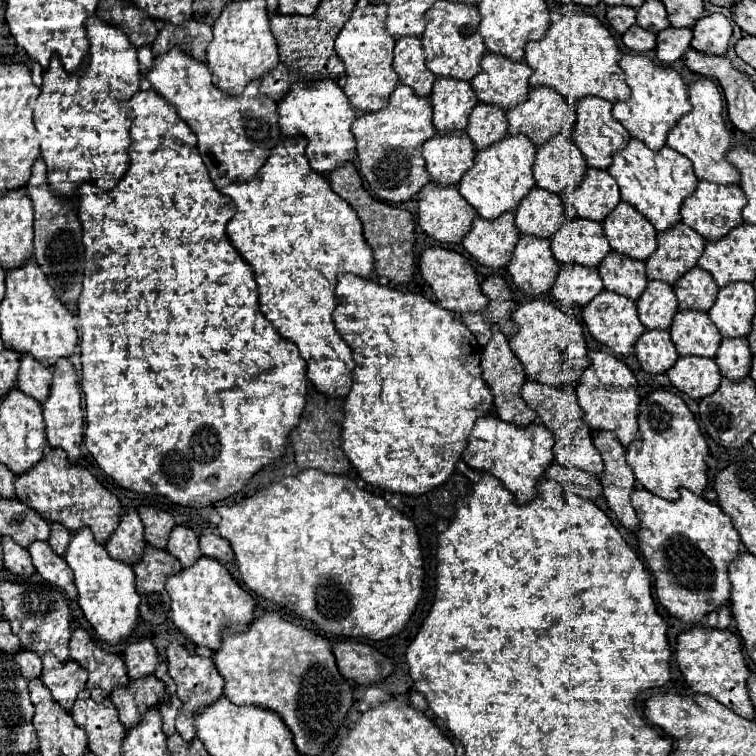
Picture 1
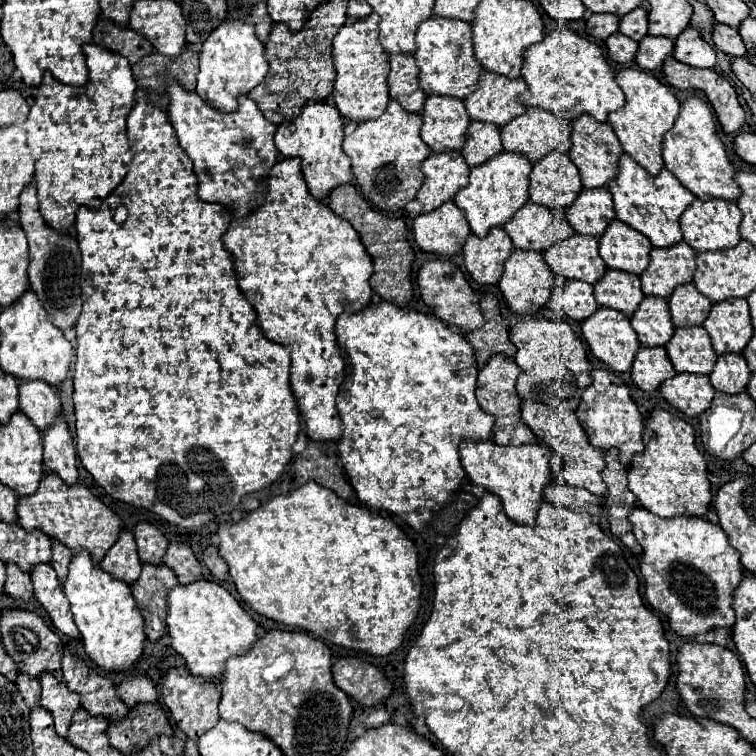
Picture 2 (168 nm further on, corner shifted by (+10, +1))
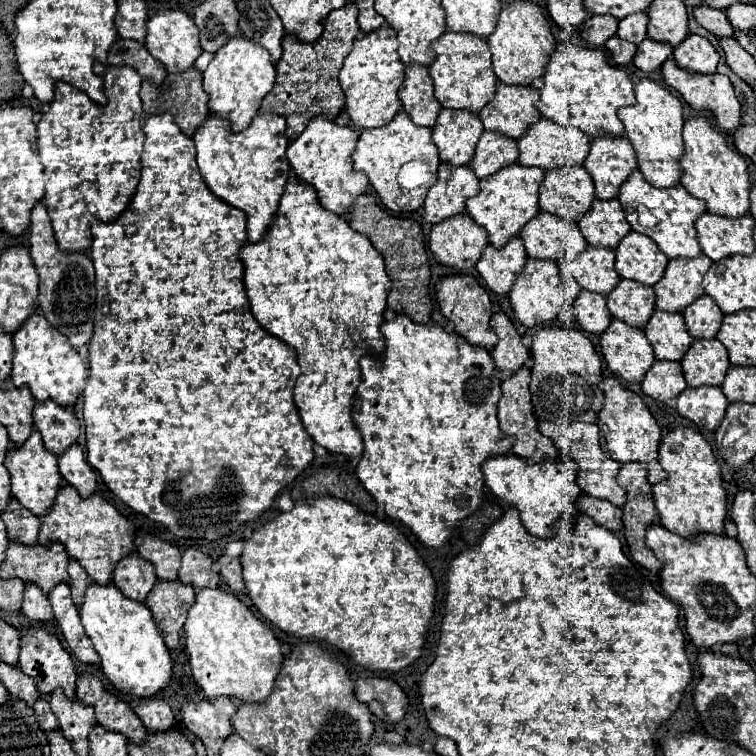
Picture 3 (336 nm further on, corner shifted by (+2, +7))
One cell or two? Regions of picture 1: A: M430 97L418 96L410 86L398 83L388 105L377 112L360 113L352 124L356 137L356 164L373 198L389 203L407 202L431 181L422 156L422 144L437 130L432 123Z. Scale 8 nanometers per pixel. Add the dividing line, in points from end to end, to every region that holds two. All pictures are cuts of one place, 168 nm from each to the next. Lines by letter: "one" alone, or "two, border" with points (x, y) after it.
A: one

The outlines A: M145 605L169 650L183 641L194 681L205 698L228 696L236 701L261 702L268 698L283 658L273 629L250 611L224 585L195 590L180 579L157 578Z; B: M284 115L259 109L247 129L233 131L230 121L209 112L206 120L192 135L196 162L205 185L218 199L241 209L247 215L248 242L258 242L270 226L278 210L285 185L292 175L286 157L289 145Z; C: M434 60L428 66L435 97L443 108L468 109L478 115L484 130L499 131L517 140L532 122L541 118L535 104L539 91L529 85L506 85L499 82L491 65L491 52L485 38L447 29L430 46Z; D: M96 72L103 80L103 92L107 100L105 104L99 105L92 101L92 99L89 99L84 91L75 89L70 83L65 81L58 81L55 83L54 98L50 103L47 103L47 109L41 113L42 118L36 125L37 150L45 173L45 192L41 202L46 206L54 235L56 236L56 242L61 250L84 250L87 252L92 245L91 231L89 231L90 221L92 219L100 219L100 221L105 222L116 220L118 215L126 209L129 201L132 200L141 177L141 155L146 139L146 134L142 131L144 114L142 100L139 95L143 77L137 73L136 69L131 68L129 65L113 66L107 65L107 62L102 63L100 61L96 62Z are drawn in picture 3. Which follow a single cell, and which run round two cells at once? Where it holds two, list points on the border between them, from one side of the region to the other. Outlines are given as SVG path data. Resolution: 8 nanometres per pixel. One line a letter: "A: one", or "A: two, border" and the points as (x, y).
A: two, border (196, 591), (186, 611), (185, 620), (182, 625), (181, 638), (183, 640)
B: one
C: two, border (498, 81), (495, 84), (493, 97), (477, 114)
D: one

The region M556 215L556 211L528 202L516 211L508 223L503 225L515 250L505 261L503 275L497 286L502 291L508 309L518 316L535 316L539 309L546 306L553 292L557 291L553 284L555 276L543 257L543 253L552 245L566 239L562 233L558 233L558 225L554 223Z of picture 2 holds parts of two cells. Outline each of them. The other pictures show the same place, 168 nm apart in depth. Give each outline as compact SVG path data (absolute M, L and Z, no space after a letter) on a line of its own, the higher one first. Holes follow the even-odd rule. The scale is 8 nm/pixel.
M528 202L503 225L515 249L544 253L556 243L565 240L554 223L556 211Z
M515 249L505 261L503 275L497 286L502 291L503 299L512 313L522 317L535 316L539 309L546 306L547 301L552 298L553 292L557 291L553 284L554 278L542 253Z

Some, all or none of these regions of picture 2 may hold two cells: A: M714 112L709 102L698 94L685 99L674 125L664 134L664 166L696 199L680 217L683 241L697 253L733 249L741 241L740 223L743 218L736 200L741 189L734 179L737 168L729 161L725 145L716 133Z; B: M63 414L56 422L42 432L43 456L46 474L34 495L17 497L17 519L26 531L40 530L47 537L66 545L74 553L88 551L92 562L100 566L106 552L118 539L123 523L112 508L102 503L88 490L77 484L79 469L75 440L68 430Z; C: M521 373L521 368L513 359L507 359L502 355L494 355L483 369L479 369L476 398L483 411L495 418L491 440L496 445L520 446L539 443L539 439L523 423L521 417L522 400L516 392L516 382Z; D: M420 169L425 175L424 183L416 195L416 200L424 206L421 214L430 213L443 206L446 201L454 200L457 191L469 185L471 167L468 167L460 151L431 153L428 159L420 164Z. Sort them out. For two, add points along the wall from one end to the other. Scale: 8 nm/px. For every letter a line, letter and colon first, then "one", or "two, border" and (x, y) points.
A: two, border (696, 198), (721, 198), (734, 202)
B: two, border (46, 472), (55, 472), (69, 485), (76, 484)
C: one
D: one

